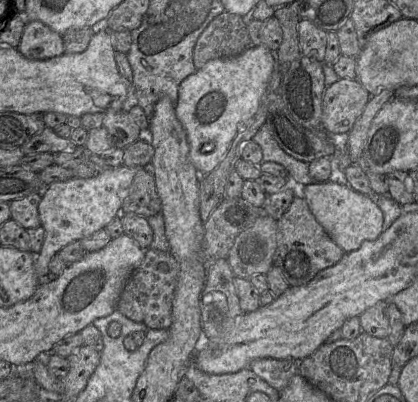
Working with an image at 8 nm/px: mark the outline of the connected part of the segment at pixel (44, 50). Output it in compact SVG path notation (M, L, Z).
M27 21L17 47L30 60L46 60L64 54L62 35L40 21Z

